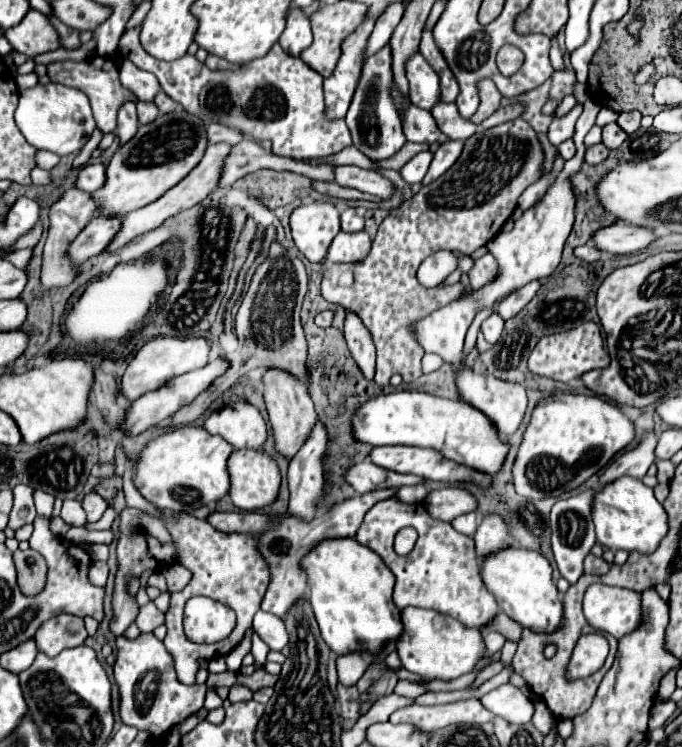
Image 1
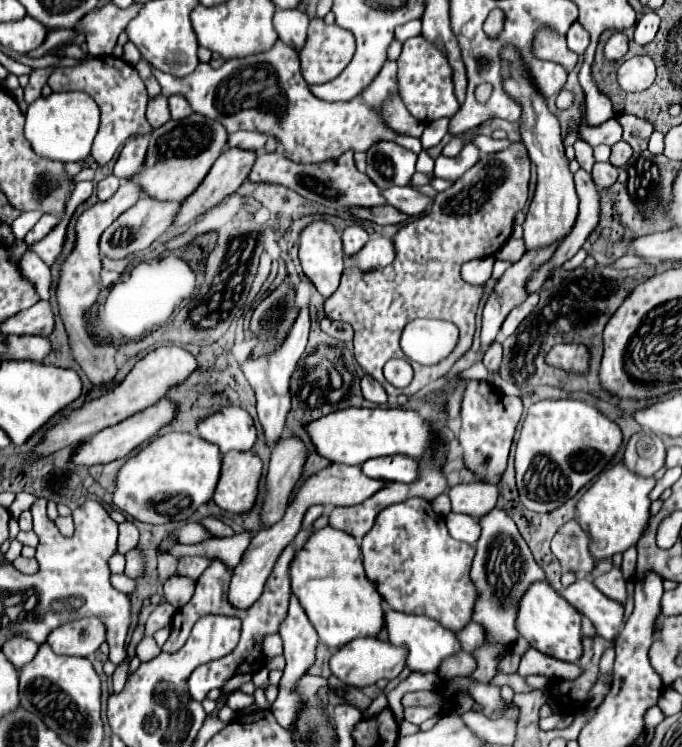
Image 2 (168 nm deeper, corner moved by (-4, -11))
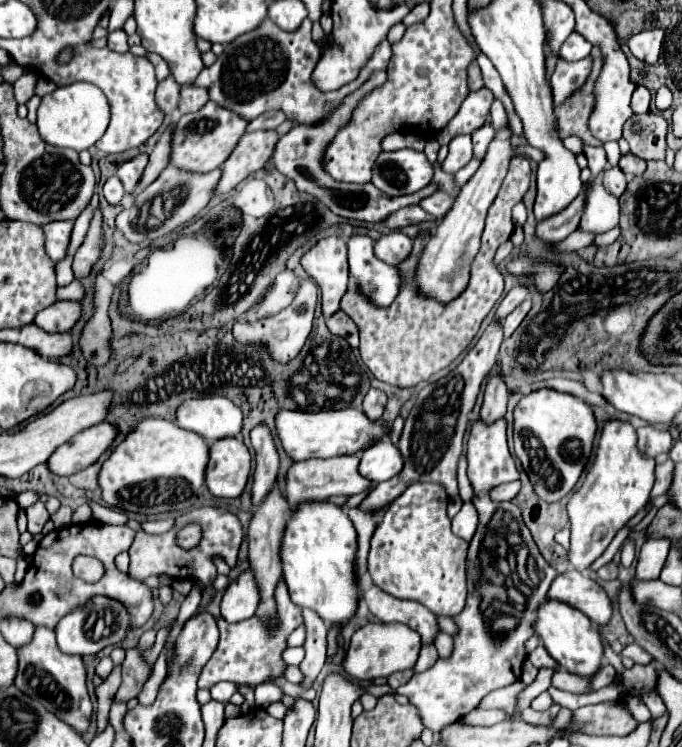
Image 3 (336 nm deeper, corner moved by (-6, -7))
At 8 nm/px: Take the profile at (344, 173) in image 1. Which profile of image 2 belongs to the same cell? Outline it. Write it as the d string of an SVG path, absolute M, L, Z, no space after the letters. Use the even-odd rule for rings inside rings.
M392 187L390 191L382 191L382 195L386 195L386 201L392 207L404 211L410 217L426 213L430 209L430 205L432 205L432 199L422 195L414 187Z

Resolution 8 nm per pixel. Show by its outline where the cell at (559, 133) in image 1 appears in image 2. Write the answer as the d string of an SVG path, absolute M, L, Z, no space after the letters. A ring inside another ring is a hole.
M576 141L574 143L574 151L576 151L576 161L580 163L580 167L586 171L586 173L592 173L592 167L594 167L594 155L592 155L592 147L586 143L586 141Z

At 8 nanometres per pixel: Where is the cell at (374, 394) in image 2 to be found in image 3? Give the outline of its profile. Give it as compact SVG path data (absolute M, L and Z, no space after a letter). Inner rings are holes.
M370 387L370 391L368 391L366 397L364 397L362 411L364 411L370 419L380 419L380 417L382 417L382 411L384 411L384 407L386 407L386 401L388 401L388 397L386 397L384 391Z

